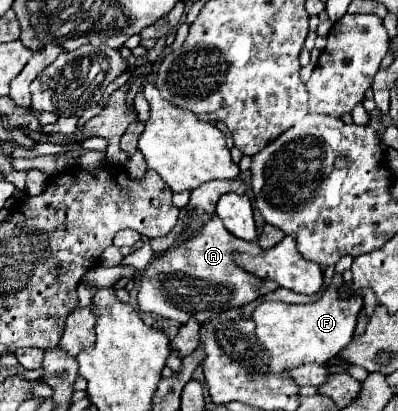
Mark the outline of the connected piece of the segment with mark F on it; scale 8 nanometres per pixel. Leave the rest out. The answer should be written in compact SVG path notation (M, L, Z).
M334 274L332 284L324 292L324 296L314 304L282 304L282 302L262 302L252 320L256 322L256 336L270 352L270 370L284 372L302 364L326 364L334 358L342 348L346 348L354 338L354 328L358 314L364 306L362 296L354 296L352 300L342 300L338 296L338 288L344 284L340 274Z

